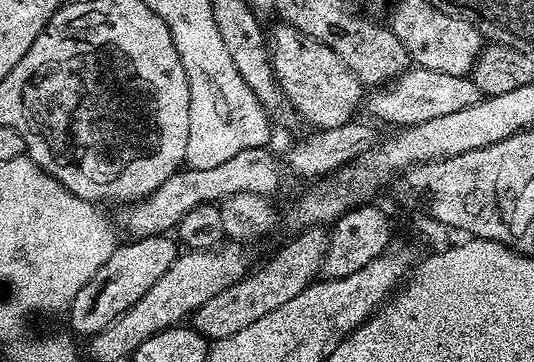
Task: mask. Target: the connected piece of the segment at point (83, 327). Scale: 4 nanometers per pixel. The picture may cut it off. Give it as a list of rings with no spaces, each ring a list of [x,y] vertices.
[[[165,234],[143,236],[130,239],[130,244],[122,243],[114,248],[111,258],[107,258],[107,262],[103,262],[103,266],[99,266],[99,270],[95,270],[93,277],[85,283],[83,290],[75,294],[73,303],[67,309],[70,326],[84,338],[91,338],[111,326],[119,314],[135,306],[135,302],[139,302],[139,298],[143,298],[143,294],[147,294],[147,290],[151,290],[151,286],[155,286],[163,274],[167,274],[171,262],[177,260],[178,245],[169,238]]]

